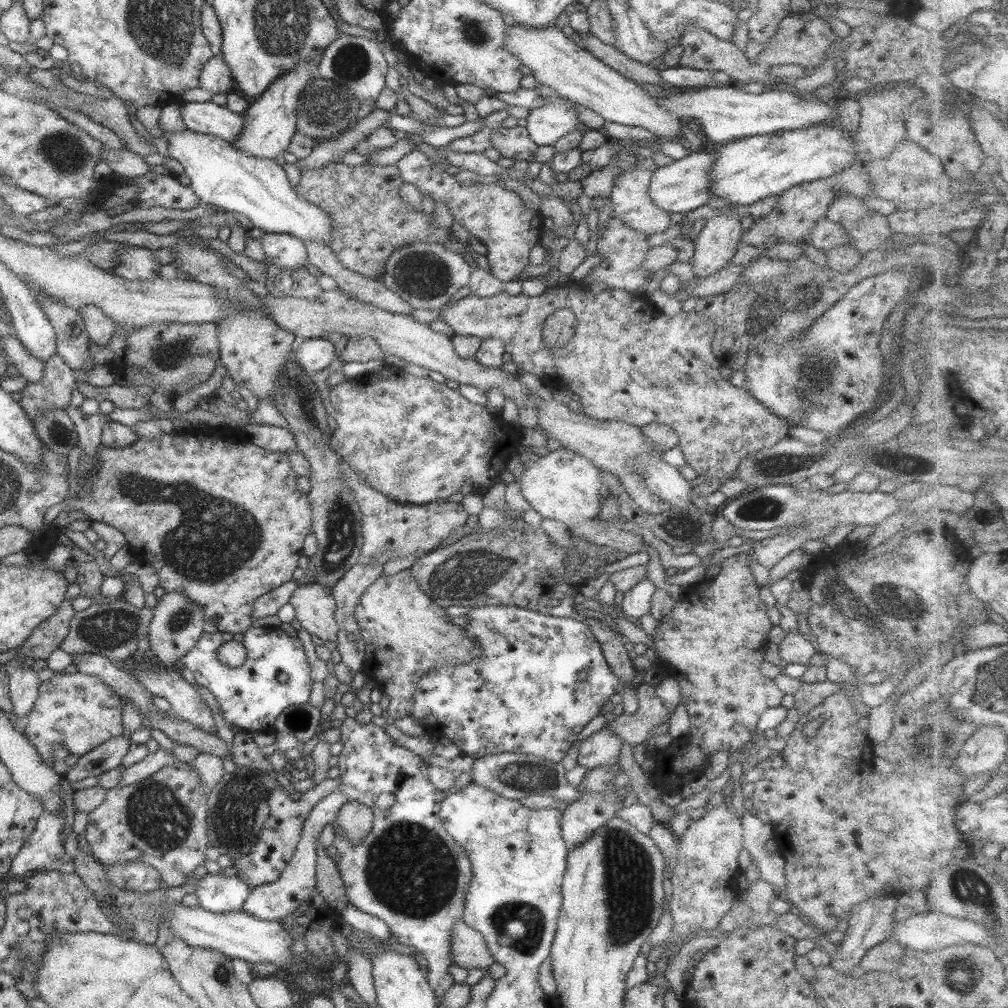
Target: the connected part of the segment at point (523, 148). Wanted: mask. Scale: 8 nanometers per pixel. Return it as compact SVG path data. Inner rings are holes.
M526 127L499 128L491 133L491 148L495 148L503 158L531 160L537 145L531 142Z

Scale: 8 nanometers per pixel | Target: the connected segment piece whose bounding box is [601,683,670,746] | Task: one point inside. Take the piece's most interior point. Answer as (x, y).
(633, 729)

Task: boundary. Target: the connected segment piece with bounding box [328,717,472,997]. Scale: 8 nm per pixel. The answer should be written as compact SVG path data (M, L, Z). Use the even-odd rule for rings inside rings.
M345 717L339 728L339 743L342 748L337 767L341 783L336 790L341 792L347 801L359 802L369 807L373 813L371 830L363 836L361 842L355 842L354 845L344 840L340 829L334 824L328 826L334 831L333 845L340 855L340 860L335 865L342 880L346 900L360 912L385 922L394 940L411 946L417 953L422 954L427 963L427 984L431 986L436 997L443 996L455 984L447 973L447 968L452 966L450 937L452 927L462 921L464 897L472 878L467 854L463 847L447 834L438 816L444 793L428 781L427 761L404 747L394 745L383 728L370 721L357 723L354 717ZM383 792L395 796L393 804L386 810L379 809L375 804L377 796Z

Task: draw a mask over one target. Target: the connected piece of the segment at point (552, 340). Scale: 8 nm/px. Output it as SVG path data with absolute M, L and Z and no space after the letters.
M567 308L551 312L543 324L541 334L547 349L563 347L575 332L576 318Z

